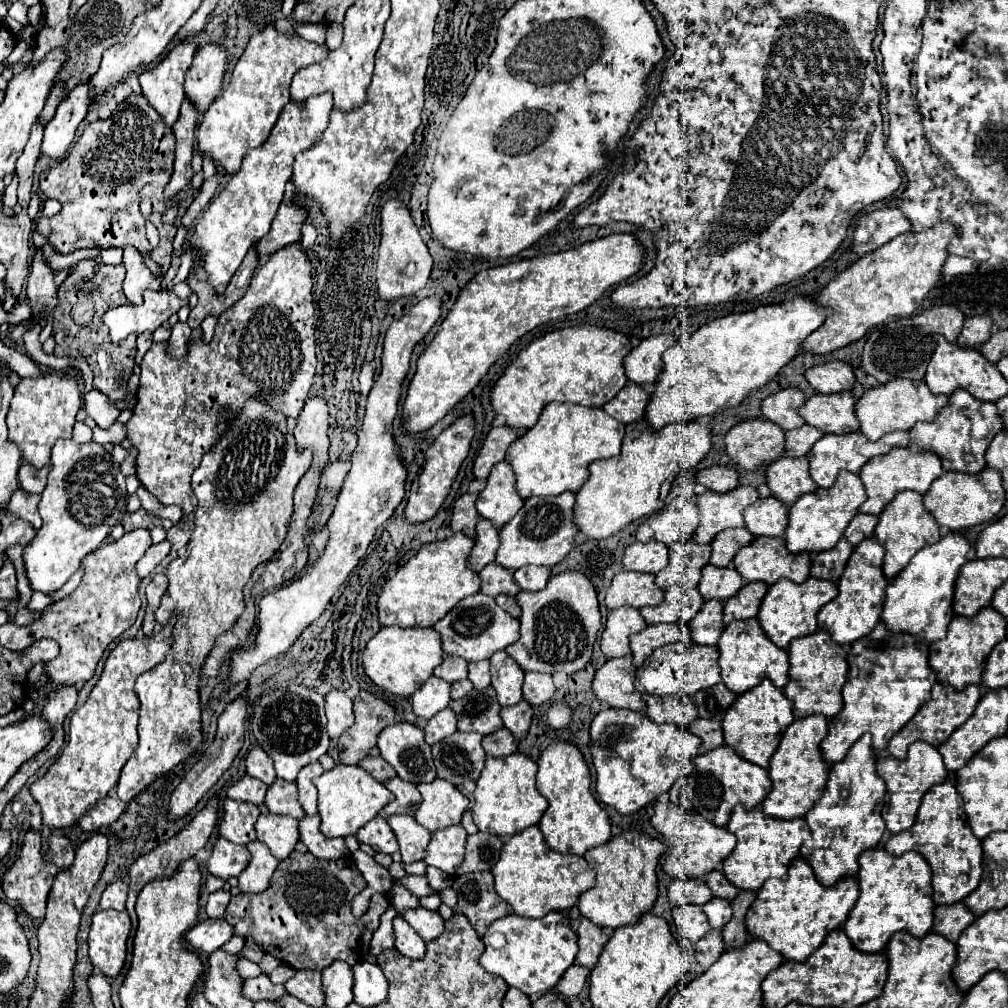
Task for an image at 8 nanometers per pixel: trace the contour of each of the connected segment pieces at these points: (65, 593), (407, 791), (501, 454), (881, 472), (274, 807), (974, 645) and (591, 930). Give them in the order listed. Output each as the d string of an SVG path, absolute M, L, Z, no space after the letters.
M80 567L74 575L72 575L69 580L63 585L63 587L56 591L55 593L50 594L50 598L53 600L61 600L67 598L80 584L83 577L83 568Z
M393 777L391 781L385 781L383 783L393 795L395 795L395 801L387 803L383 807L383 815L385 817L391 817L391 815L415 815L415 809L419 807L419 791L413 783L407 783L399 777Z
M505 425L493 427L489 431L489 435L485 437L477 459L473 461L473 475L475 475L475 479L485 479L489 475L491 467L505 459L507 447L515 439L519 439L521 433L523 433L523 429L511 429L511 427L505 427Z
M897 447L897 449L891 449L889 453L885 453L885 455L873 457L871 461L867 461L867 465L863 465L863 469L859 473L863 487L865 487L865 493L867 493L867 499L861 505L861 511L869 513L869 515L879 515L883 511L883 507L897 495L897 491L909 489L909 491L917 491L917 493L925 495L929 491L931 483L941 473L943 473L941 461L931 451L913 453L907 447Z
M275 779L275 783L269 785L267 797L265 797L265 807L271 813L291 815L295 819L301 819L305 815L297 801L297 785L289 783L289 781L281 781L281 779Z
M983 607L975 617L953 617L945 639L939 639L929 645L929 667L935 671L941 685L951 685L955 689L965 689L975 683L981 685L983 665L991 649L1005 639L1007 621L993 607Z
M581 919L577 935L579 935L579 953L575 957L575 963L591 971L597 965L597 959L609 937L603 933L601 927L593 925L589 919Z

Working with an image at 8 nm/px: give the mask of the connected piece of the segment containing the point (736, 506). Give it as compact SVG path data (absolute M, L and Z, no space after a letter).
M739 485L731 493L705 491L699 495L697 505L701 513L699 527L693 533L693 541L699 545L711 543L715 535L729 527L743 527L743 511L759 499L759 493L751 485Z

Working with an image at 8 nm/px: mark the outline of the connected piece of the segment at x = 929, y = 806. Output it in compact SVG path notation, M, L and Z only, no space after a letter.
M949 773L949 779L943 785L931 787L929 793L923 797L915 825L909 831L891 835L883 843L883 847L891 855L917 851L919 855L925 857L925 861L933 871L931 887L933 887L935 905L951 905L951 903L963 901L971 891L977 889L981 881L981 873L983 873L981 841L971 833L971 827L967 825L963 801L955 791L953 773Z

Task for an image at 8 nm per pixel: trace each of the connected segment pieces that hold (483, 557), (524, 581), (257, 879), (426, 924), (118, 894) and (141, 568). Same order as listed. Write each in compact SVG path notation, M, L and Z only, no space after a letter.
M479 521L475 531L477 537L469 555L469 569L479 573L485 565L495 561L495 553L499 549L499 529L489 521Z
M525 565L513 573L513 579L523 591L539 591L549 581L549 569L539 565Z
M261 841L247 843L247 849L251 853L251 861L249 861L247 869L237 877L239 889L243 893L259 893L269 887L271 873L275 871L279 861L271 855L271 851Z
M417 907L415 911L409 909L401 913L401 917L423 937L423 941L431 941L443 933L443 919L437 911L429 911L425 907Z
M115 881L115 883L105 887L105 891L101 895L101 901L99 901L99 909L123 911L125 901L127 901L127 885L123 881Z
M167 539L161 541L161 543L157 543L157 545L151 545L151 547L147 549L145 557L137 563L137 573L139 573L141 577L147 577L147 575L169 555L169 551L171 551L171 543L169 543Z

